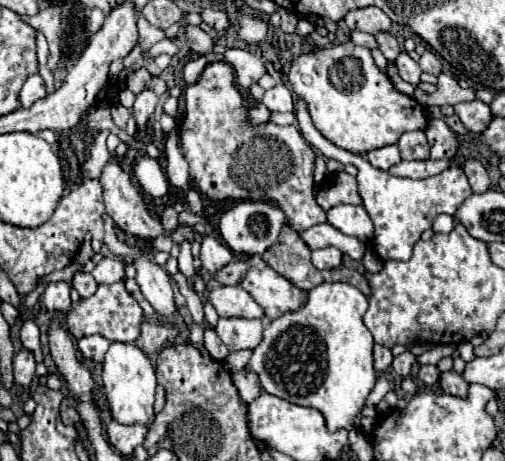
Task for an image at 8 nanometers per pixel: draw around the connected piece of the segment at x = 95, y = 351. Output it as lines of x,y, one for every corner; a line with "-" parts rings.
90,335
90,337
82,337
78,341
78,349
82,349
82,355
96,363
104,361
104,355
110,345
112,345
112,341
104,339
102,335

